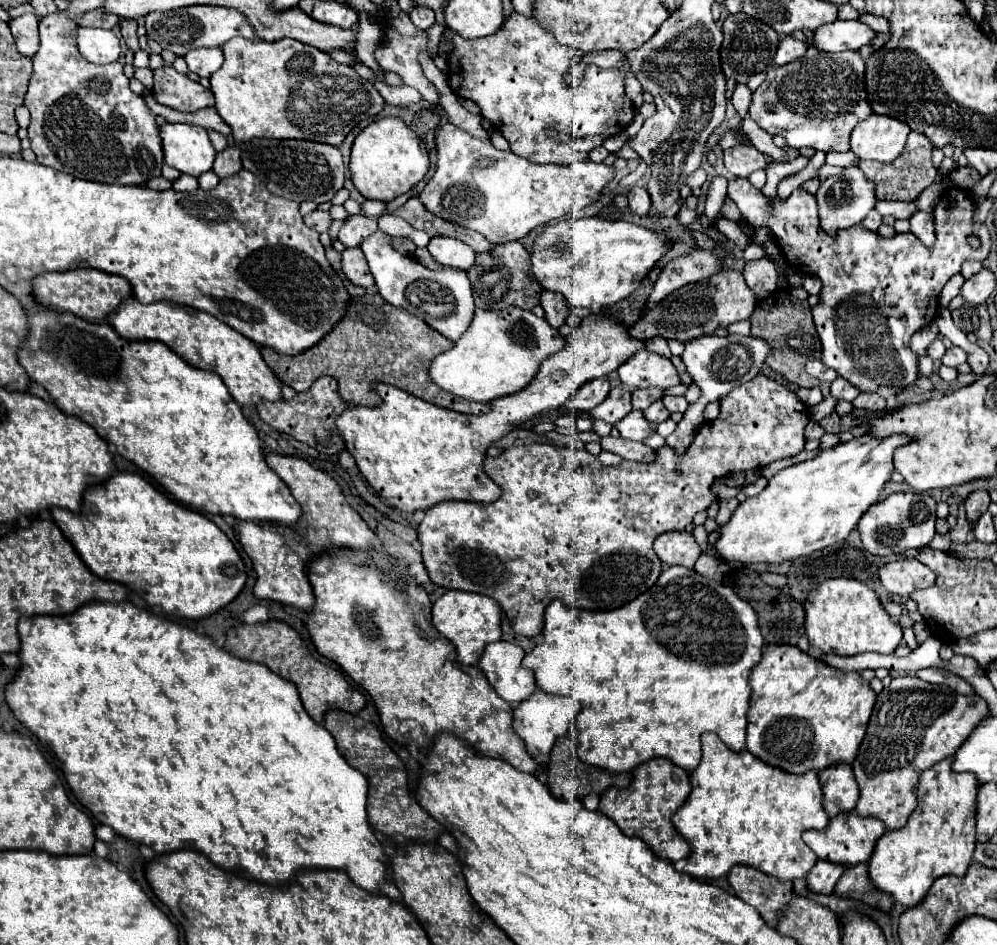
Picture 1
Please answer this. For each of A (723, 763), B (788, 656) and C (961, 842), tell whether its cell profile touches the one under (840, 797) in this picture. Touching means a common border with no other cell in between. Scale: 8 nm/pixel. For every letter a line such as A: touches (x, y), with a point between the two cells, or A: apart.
A: touches (822, 795)
B: touches (833, 765)
C: apart

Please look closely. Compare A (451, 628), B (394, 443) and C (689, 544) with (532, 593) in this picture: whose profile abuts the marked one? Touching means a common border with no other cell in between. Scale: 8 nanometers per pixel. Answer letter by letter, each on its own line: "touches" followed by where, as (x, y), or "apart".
A: touches (481, 594)
B: touches (472, 500)
C: touches (655, 539)

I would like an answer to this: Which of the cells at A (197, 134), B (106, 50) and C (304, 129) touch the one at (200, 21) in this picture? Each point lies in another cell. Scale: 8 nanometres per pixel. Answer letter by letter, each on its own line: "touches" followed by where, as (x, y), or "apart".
A: apart
B: apart
C: touches (242, 37)

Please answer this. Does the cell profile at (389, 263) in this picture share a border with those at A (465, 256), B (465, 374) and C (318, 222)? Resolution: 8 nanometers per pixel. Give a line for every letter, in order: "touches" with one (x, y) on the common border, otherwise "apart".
A: touches (456, 268)
B: touches (467, 327)
C: apart

